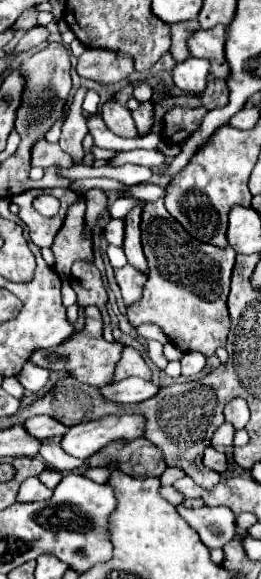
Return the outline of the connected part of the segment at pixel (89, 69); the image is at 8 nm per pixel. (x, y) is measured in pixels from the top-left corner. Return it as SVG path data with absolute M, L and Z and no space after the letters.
M86 49L76 65L80 77L98 81L102 85L116 85L128 79L134 73L132 57L102 51L102 49Z

